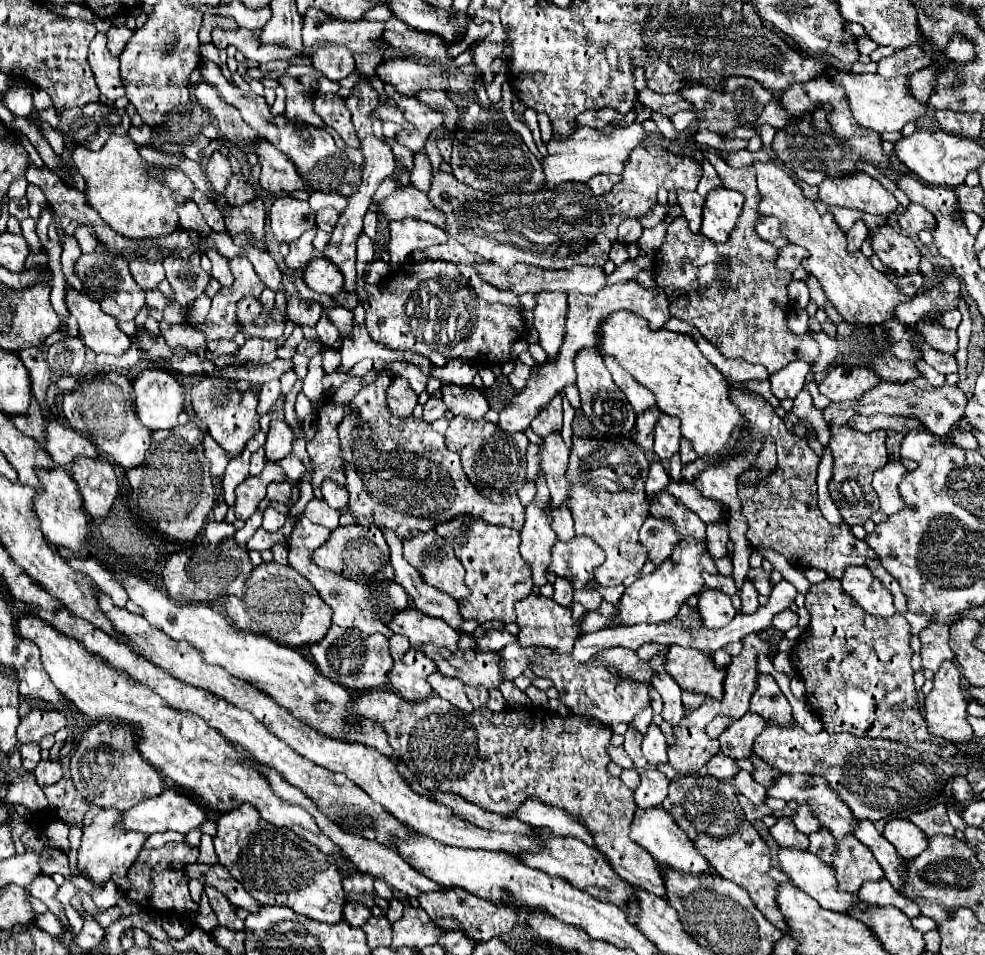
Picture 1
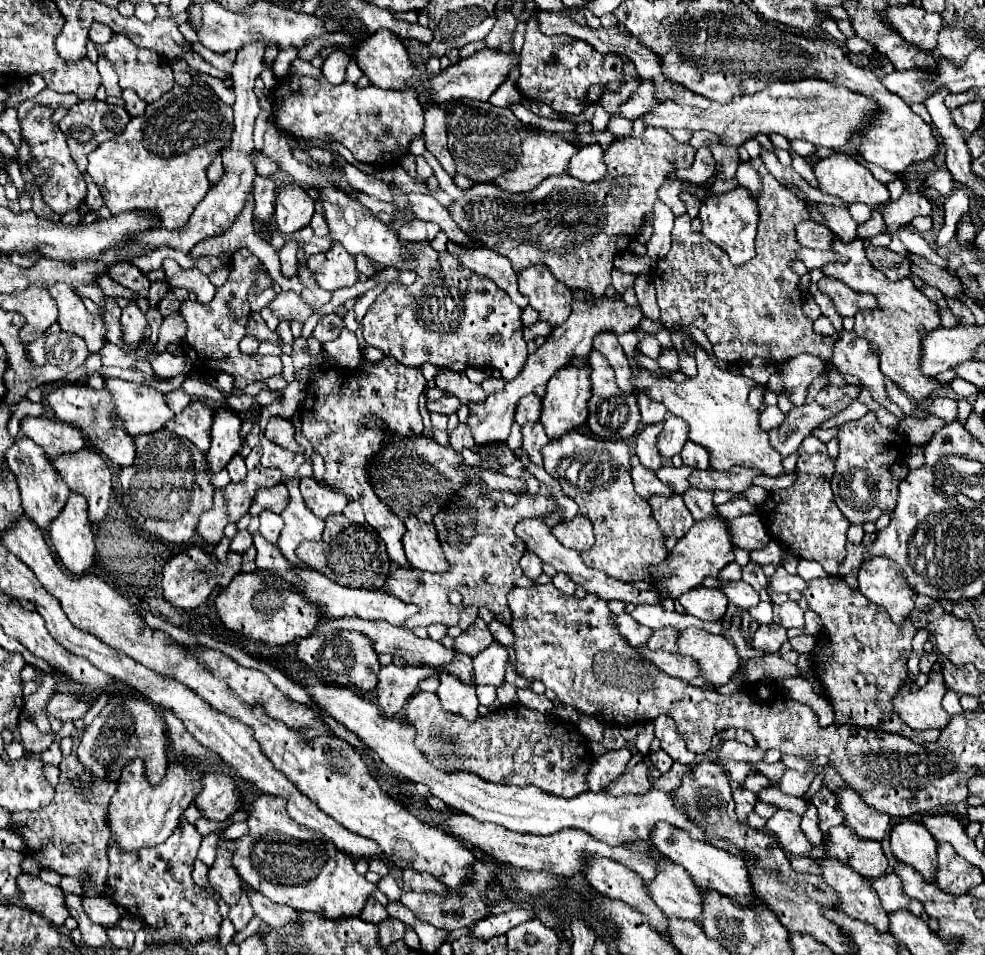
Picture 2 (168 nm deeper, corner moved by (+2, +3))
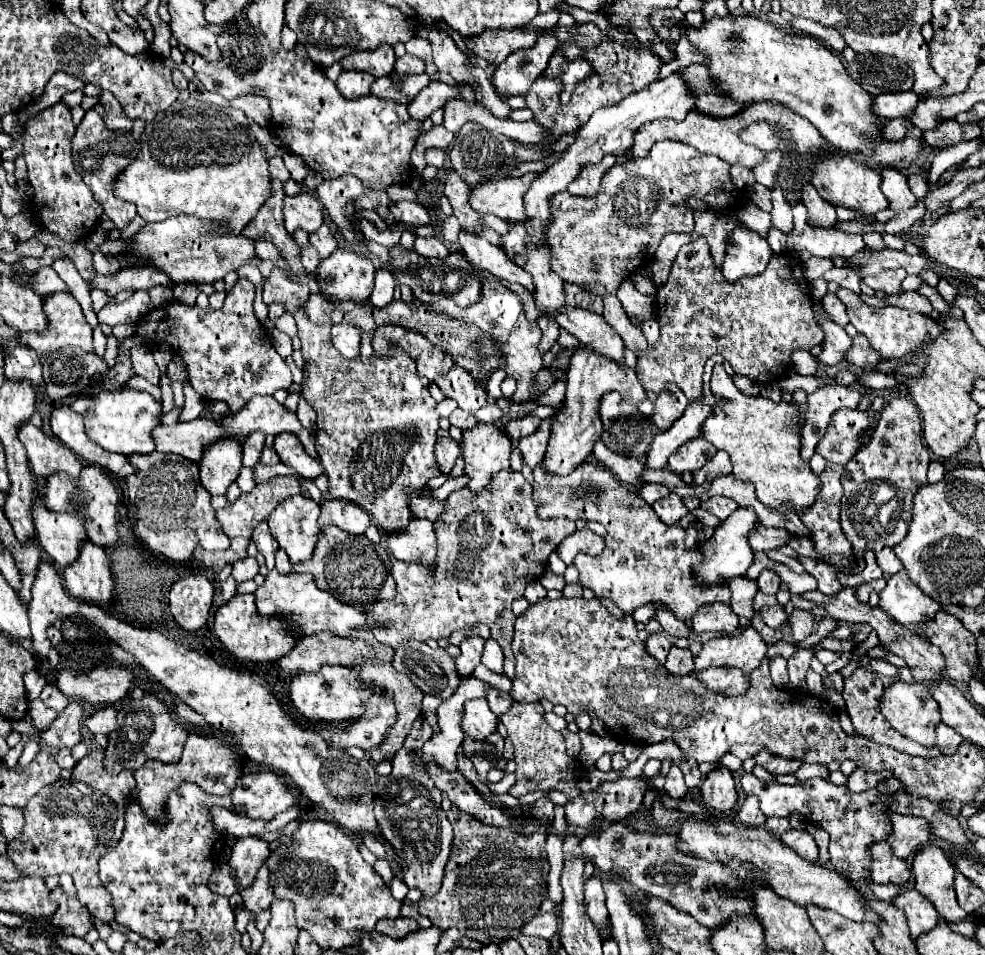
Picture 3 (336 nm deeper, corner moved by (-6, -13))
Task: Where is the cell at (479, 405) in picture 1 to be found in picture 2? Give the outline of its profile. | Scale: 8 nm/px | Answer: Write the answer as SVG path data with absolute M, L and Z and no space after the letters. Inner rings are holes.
M442 370L442 374L436 376L436 386L444 390L446 394L456 396L462 404L474 404L480 400L486 400L486 392L482 390L480 384L474 384L466 378L462 372L450 372Z

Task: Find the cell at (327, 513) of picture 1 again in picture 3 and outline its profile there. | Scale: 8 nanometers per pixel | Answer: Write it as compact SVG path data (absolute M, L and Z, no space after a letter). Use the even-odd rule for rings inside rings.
M324 500L318 524L334 524L348 534L358 536L364 534L370 526L370 516L362 508L356 508L356 504L348 504L346 500Z

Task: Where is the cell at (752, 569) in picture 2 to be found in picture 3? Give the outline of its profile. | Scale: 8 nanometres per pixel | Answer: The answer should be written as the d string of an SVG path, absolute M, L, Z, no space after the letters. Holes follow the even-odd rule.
M764 570L756 580L756 584L764 594L776 594L780 588L780 576L774 570Z

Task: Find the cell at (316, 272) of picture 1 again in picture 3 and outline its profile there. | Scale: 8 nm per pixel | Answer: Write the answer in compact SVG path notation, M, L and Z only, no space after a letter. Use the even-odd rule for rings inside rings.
M338 248L316 268L320 292L328 300L368 300L374 286L376 266L370 258Z

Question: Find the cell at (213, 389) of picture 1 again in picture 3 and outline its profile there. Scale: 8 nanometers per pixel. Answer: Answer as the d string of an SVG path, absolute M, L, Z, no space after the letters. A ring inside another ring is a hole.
M224 438L204 448L204 460L198 462L200 482L216 496L224 494L226 488L238 478L242 468L242 448L236 440Z

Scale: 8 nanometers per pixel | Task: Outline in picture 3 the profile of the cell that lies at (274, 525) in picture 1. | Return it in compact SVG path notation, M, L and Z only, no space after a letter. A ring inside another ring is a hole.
M278 550L278 552L276 552L276 570L278 570L280 574L292 572L292 564L290 564L288 554L286 554L284 550Z

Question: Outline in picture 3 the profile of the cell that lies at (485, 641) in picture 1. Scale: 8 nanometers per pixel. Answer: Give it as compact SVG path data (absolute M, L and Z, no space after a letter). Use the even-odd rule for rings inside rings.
M478 636L462 640L460 654L454 658L456 670L458 670L460 676L470 676L474 672L474 668L480 664L482 648L484 648L484 640L478 638Z

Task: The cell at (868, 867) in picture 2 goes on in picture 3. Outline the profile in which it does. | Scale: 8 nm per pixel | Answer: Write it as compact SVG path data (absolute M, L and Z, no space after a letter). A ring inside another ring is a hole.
M876 842L870 846L872 852L872 868L870 876L876 884L906 884L910 880L910 868L904 860L894 856L892 848L886 842Z

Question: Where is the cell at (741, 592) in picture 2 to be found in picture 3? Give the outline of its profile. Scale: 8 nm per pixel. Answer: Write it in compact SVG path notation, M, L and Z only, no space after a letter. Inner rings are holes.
M776 604L776 606L762 606L760 608L760 614L764 618L764 622L770 626L770 628L780 628L782 624L786 626L788 624L788 614L784 610L784 606Z

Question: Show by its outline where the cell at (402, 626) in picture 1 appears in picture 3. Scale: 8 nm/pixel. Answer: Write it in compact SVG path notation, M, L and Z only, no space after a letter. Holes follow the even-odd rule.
M276 568L268 572L266 582L254 592L256 608L260 616L284 616L298 636L310 636L316 632L332 632L336 636L348 636L354 628L368 628L364 612L354 606L338 602L330 592L316 588L310 574L278 574Z

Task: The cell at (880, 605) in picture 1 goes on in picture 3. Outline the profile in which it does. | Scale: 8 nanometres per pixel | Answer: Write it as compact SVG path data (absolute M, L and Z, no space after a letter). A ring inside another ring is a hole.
M904 570L894 574L880 592L880 606L898 624L914 628L922 624L924 616L932 618L940 610L940 604L936 604L936 600L932 600L928 594L920 592Z

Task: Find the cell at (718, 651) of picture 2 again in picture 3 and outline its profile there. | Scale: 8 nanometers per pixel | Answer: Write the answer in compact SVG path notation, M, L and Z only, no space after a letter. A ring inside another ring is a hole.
M752 628L740 630L734 636L716 636L704 642L702 652L694 658L696 670L704 670L708 666L736 666L750 674L760 666L766 658L768 646L762 636Z

